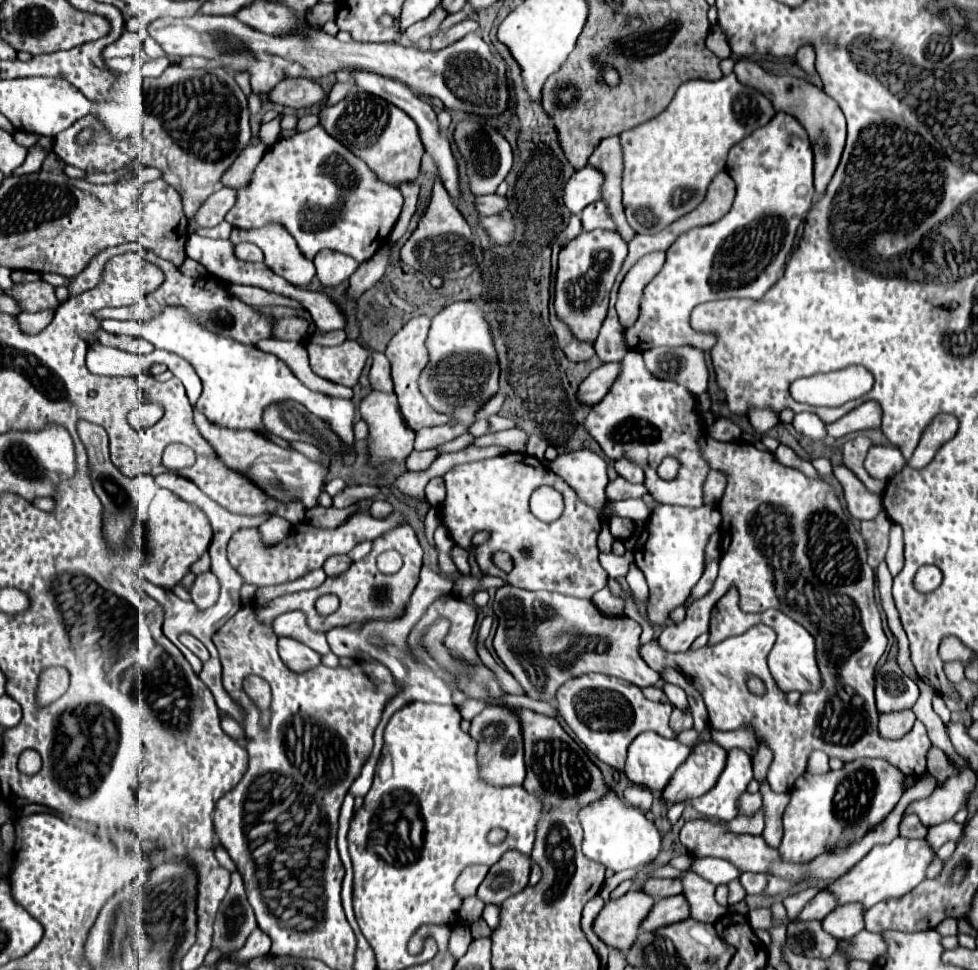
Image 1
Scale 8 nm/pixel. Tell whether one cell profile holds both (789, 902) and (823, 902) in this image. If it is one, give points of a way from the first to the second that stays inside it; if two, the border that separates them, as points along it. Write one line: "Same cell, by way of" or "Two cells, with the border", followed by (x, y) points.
Two cells, with the border (795, 920), (800, 911), (806, 906), (806, 903), (821, 891)

